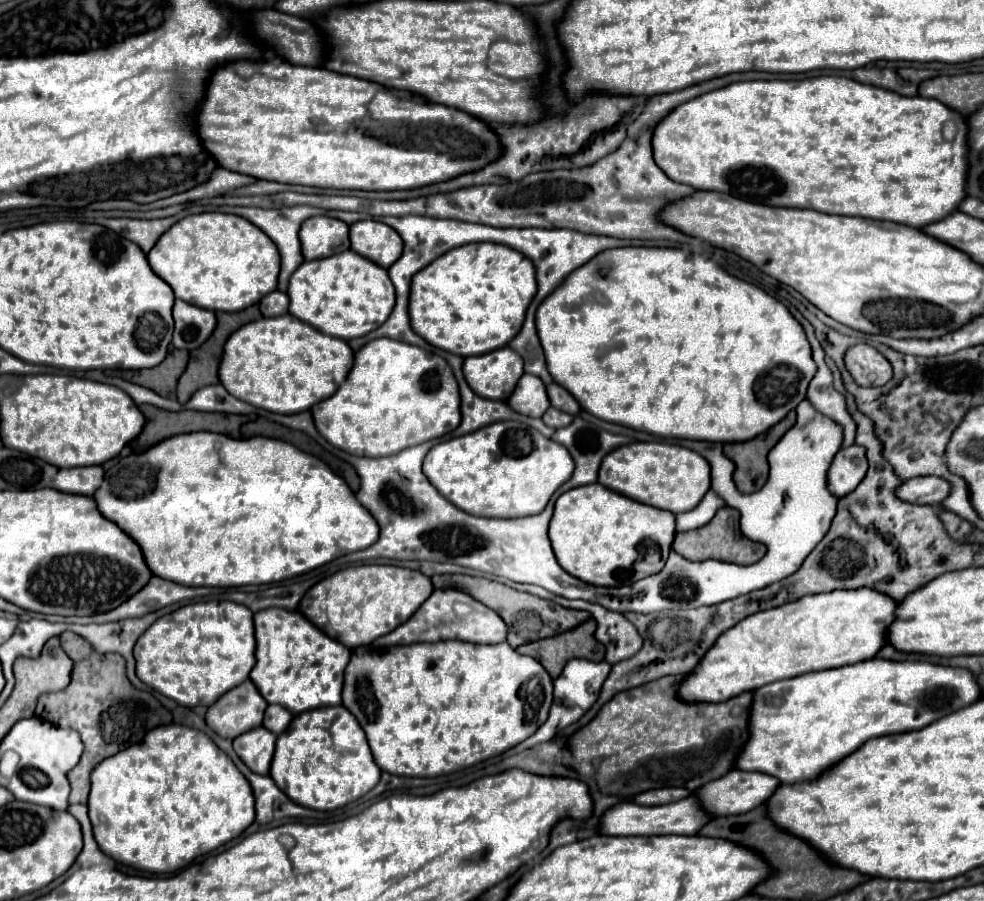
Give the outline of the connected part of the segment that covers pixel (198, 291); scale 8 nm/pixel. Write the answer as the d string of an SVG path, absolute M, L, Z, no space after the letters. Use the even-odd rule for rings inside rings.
M222 212L194 214L176 222L168 232L164 232L164 236L160 236L156 246L148 252L148 262L152 270L166 284L170 284L176 298L212 312L218 312L218 310L240 312L252 304L258 304L268 292L276 290L278 272L280 272L280 254L276 244L252 222L240 216L222 214Z

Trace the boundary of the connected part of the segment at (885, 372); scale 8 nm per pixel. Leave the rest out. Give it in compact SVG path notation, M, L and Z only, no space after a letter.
M868 344L852 346L846 352L844 362L858 386L884 386L892 380L890 362Z

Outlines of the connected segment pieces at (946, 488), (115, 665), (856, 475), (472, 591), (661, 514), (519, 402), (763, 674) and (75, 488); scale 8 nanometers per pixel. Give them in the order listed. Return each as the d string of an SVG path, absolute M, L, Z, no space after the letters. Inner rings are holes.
M938 476L912 478L898 488L898 498L916 504L942 504L950 494L950 482Z
M62 632L60 644L64 652L74 662L72 680L70 684L52 694L42 694L38 698L36 716L46 720L58 728L72 728L80 734L84 742L84 752L80 762L68 772L68 780L72 786L70 804L86 804L90 794L90 774L92 770L104 760L132 744L138 744L144 734L160 724L170 724L172 714L162 706L162 720L160 720L160 702L150 694L136 690L124 670L124 658L120 654L98 654L92 652L90 644L76 636L74 632Z
M858 444L842 448L830 466L828 488L832 494L842 498L856 490L856 486L864 480L866 472L868 472L866 448Z
M442 574L442 576L432 576L432 584L434 588L456 588L462 590L466 594L470 594L472 598L484 602L488 608L496 610L502 620L508 624L508 638L506 642L512 648L518 648L526 642L534 642L534 640L542 640L542 638L550 638L556 634L562 634L566 630L576 628L578 624L582 624L584 620L590 618L590 612L584 610L568 610L558 606L552 600L542 600L538 596L526 594L526 592L518 592L514 588L508 588L500 582L494 580L486 580L486 578L472 578L472 576L462 576L462 574ZM480 586L480 592L478 592Z
M596 482L572 488L556 500L550 542L568 574L594 586L624 586L662 570L674 540L674 526L672 512L640 504Z
M524 374L516 386L516 390L512 392L512 396L508 398L508 404L526 416L534 416L540 418L548 408L548 392L544 392L544 382L534 376L534 374Z
M856 588L848 592L804 596L792 604L782 604L780 608L752 614L716 640L714 648L708 650L708 656L704 656L700 666L684 680L680 696L686 702L720 702L742 692L756 690L768 682L792 678L810 670L838 668L874 658L886 644L886 632L892 624L892 618L896 618L896 608L898 602L894 602L890 596L880 596L878 592L872 592L872 588Z
M86 466L86 468L68 468L60 470L52 482L52 488L70 494L92 496L104 480L102 466Z

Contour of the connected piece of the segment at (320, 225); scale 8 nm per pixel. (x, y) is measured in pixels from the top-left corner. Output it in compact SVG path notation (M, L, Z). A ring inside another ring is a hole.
M314 216L300 228L302 254L306 260L326 258L350 248L348 224L328 216Z

